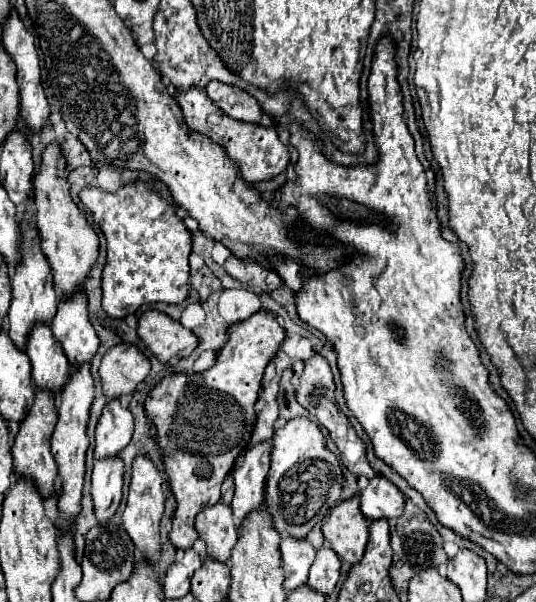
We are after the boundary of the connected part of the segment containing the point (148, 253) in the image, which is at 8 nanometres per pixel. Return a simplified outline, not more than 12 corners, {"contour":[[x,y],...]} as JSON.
{"contour":[[143,181],[83,189],[103,309],[189,295],[191,231]]}

